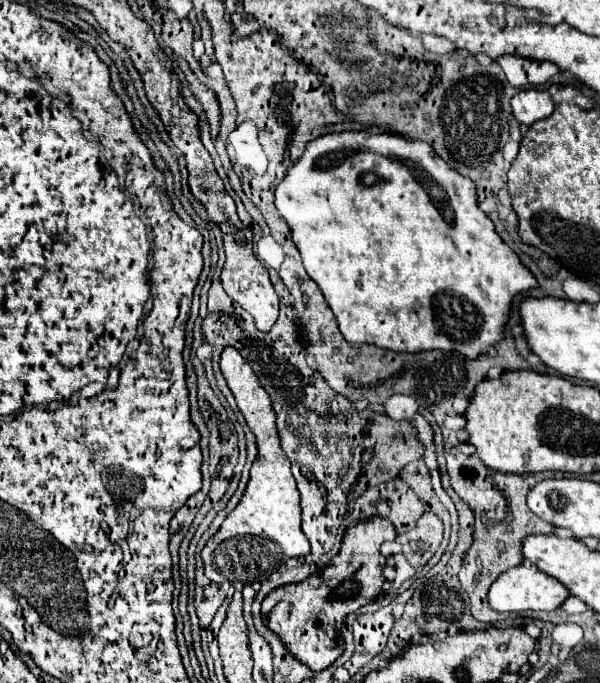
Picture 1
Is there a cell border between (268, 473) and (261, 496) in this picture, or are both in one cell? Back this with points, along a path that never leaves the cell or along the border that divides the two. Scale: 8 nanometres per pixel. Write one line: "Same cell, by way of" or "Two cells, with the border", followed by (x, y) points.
Same cell, by way of (274, 481)

